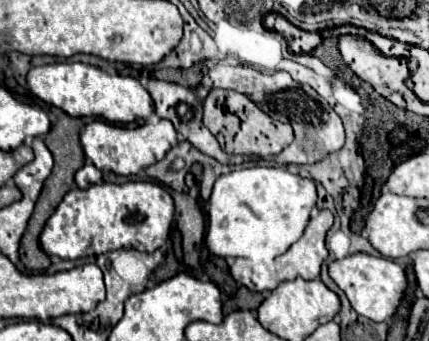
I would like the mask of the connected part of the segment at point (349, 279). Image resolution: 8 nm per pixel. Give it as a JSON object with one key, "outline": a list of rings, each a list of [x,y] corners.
{"outline":[[[355,253],[345,259],[333,261],[329,265],[329,275],[345,291],[353,309],[363,317],[369,317],[371,321],[391,319],[395,315],[395,311],[401,303],[401,297],[405,293],[405,287],[407,287],[407,277],[405,277],[405,271],[401,265],[397,265],[395,261],[391,261],[387,257],[373,257],[367,253]]]}

